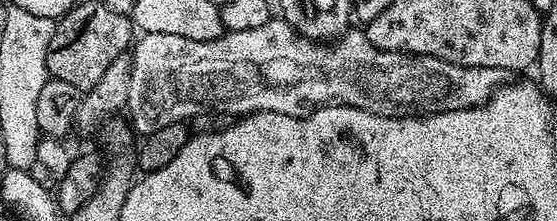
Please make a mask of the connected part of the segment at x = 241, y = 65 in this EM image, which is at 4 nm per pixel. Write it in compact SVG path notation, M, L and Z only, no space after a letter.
M270 19L253 30L227 31L209 42L197 42L181 35L142 34L129 53L131 78L125 113L132 130L139 135L152 133L157 127L169 127L169 123L190 122L202 113L276 113L307 117L312 109L332 103L357 107L382 117L444 113L481 106L509 81L508 70L497 67L461 67L436 57L381 51L369 43L366 32L359 27L341 34L332 45L318 45L302 37L300 30L286 19L278 20Z

